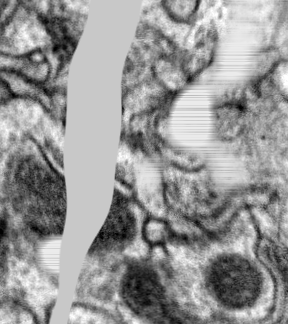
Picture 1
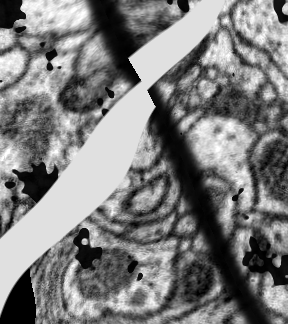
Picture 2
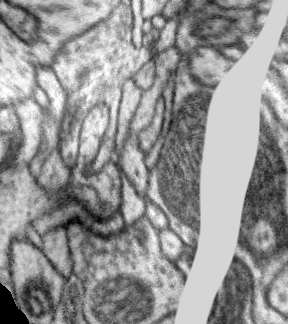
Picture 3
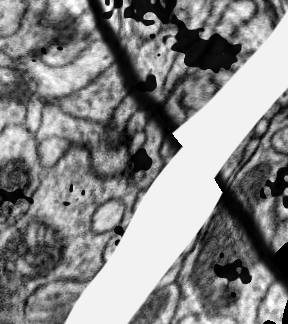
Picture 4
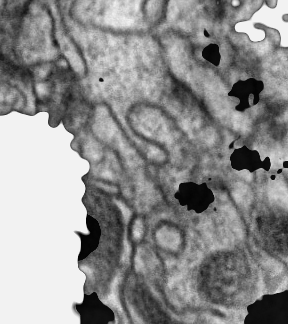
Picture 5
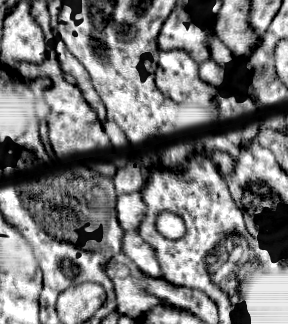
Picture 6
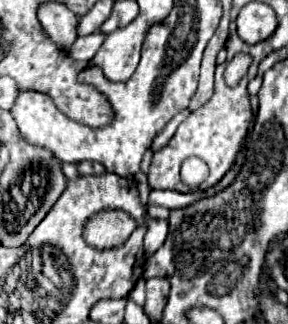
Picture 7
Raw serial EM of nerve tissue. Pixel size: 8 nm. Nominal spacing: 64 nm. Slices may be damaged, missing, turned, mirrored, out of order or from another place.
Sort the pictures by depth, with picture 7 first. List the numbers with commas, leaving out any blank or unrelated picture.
7, 6, 4, 5, 3, 1, 2

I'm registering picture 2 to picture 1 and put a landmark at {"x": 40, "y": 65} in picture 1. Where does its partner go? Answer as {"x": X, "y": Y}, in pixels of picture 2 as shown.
{"x": 208, "y": 83}

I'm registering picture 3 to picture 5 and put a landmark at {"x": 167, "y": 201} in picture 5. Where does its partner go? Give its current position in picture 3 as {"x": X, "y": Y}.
{"x": 122, "y": 202}

